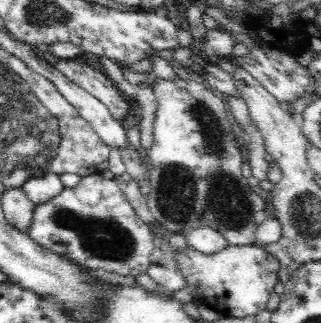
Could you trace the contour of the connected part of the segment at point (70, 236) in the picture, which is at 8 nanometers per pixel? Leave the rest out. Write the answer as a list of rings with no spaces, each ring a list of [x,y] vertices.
[[[101,173],[82,178],[75,188],[64,188],[58,196],[49,199],[48,202],[35,205],[32,222],[25,234],[37,245],[51,250],[60,258],[93,270],[101,268],[107,272],[117,272],[121,276],[139,276],[142,272],[146,272],[150,253],[154,248],[148,224],[137,217],[136,211],[117,184]]]

